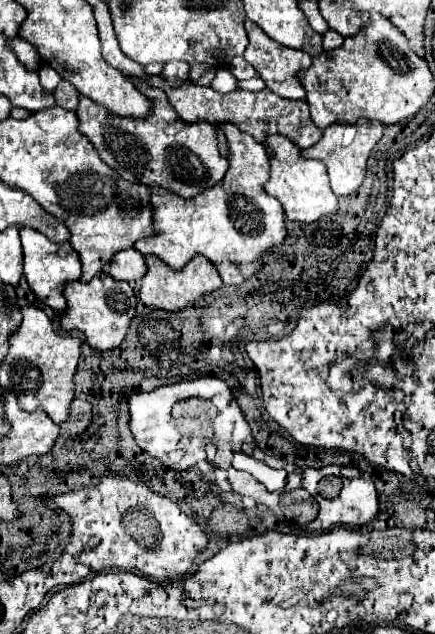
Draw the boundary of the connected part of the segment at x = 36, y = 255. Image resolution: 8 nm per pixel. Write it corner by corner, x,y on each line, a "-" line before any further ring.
21,228
21,242
23,242
23,252
25,252
25,278
29,282
31,292
55,312
59,314
65,312
67,300
63,296
63,290
69,284
69,280
75,282
81,278
81,260
77,252
71,248
69,242
55,244
31,228

